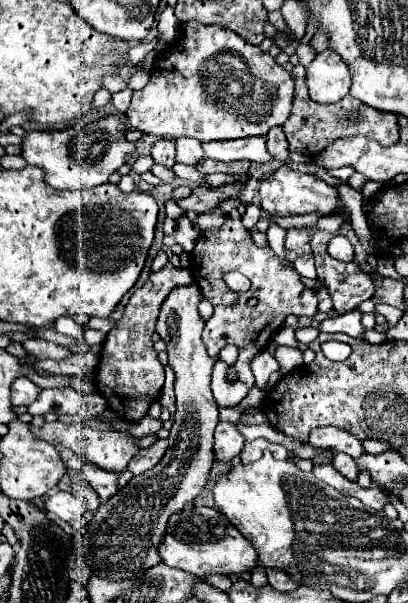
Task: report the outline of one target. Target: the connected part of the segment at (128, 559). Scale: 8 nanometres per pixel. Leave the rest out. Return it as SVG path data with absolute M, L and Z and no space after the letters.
M177 286L165 298L157 320L157 332L167 342L169 364L175 370L175 396L177 412L169 432L169 448L163 460L149 472L135 476L113 500L99 506L83 530L85 562L97 576L115 578L119 570L147 570L159 564L157 544L165 534L165 524L173 512L179 512L205 488L213 456L213 430L219 422L217 402L213 400L209 380L213 360L209 360L201 342L205 322L197 312L201 290L191 286Z

